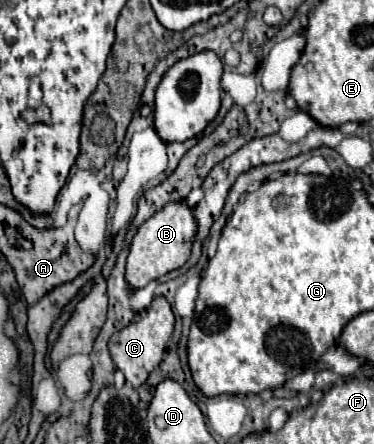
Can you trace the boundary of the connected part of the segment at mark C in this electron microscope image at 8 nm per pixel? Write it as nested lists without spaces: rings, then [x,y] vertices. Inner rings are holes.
[[[159,295],[151,301],[151,305],[141,311],[127,327],[123,327],[121,331],[117,331],[111,341],[109,341],[109,351],[111,351],[111,357],[113,357],[113,363],[117,369],[123,371],[125,379],[133,385],[133,387],[139,387],[147,381],[149,373],[163,361],[163,353],[165,353],[165,341],[171,337],[173,333],[173,323],[175,323],[175,317],[173,317],[173,311],[171,311],[171,305],[169,301]]]

